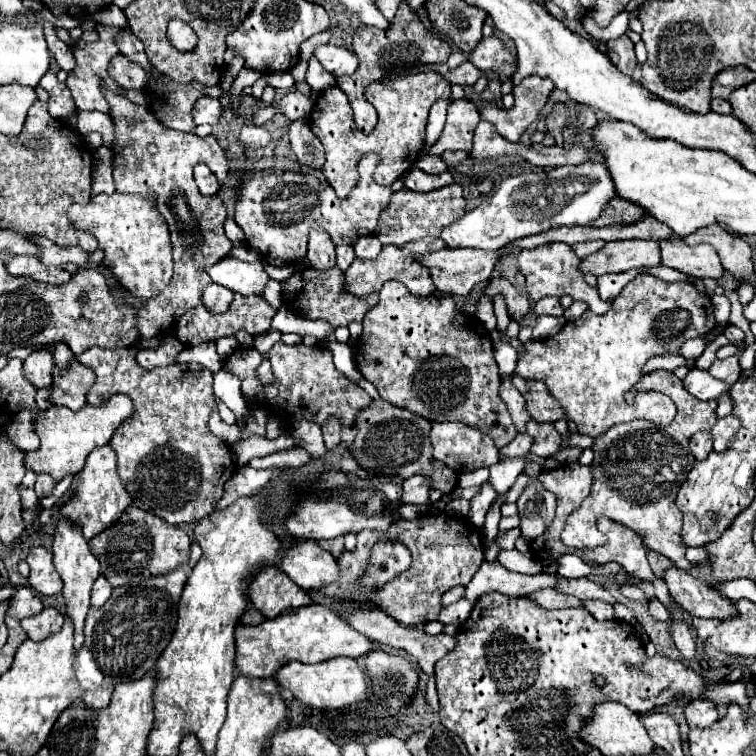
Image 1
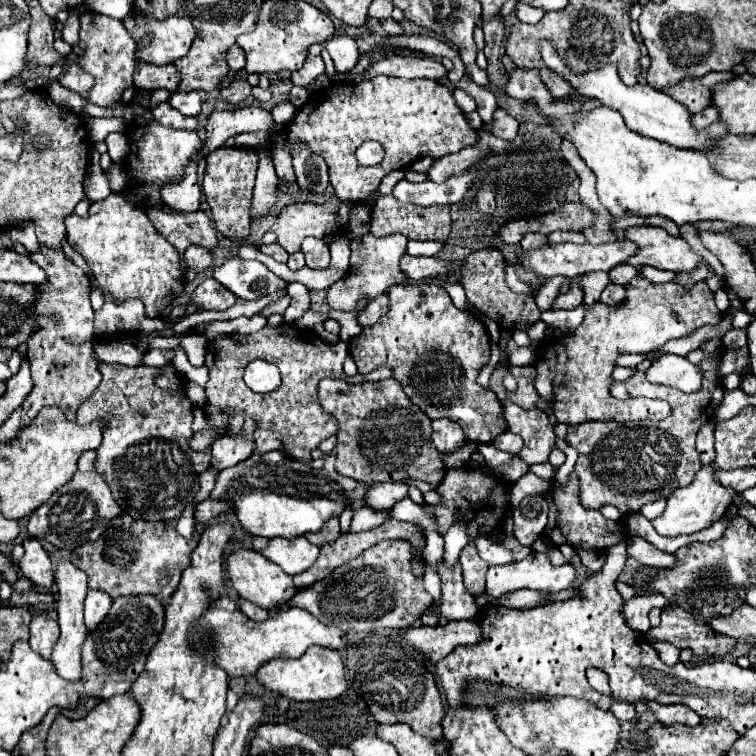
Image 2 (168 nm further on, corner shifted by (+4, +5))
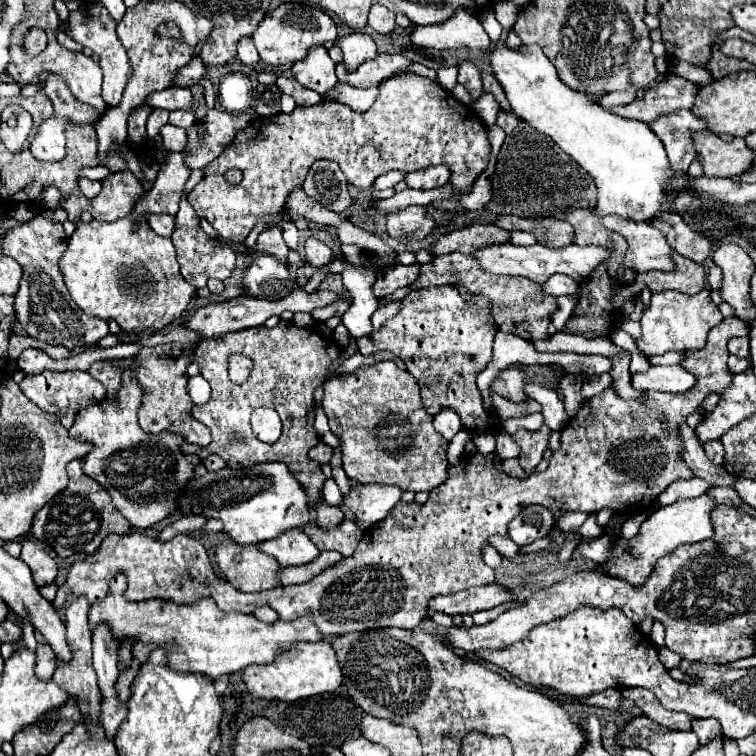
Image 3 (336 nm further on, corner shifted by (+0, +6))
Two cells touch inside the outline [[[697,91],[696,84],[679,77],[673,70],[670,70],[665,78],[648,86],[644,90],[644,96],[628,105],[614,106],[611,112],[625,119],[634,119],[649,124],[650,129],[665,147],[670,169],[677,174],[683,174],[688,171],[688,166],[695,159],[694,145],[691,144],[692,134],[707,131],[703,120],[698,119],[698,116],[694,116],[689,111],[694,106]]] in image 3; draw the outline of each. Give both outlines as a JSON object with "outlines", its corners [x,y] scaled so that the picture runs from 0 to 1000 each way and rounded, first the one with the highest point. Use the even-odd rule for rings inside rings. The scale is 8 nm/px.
{"outlines":[[[[886,93],[880,103],[857,114],[852,119],[852,127],[831,139],[812,140],[808,148],[827,157],[858,164],[876,152],[911,146],[918,140],[922,120],[921,111],[898,102]]],[[[898,146],[869,155],[858,163],[858,168],[876,187],[886,224],[896,230],[909,228],[910,220],[919,210],[914,180],[935,173],[930,159],[923,157],[923,153],[918,153],[911,146]]]]}

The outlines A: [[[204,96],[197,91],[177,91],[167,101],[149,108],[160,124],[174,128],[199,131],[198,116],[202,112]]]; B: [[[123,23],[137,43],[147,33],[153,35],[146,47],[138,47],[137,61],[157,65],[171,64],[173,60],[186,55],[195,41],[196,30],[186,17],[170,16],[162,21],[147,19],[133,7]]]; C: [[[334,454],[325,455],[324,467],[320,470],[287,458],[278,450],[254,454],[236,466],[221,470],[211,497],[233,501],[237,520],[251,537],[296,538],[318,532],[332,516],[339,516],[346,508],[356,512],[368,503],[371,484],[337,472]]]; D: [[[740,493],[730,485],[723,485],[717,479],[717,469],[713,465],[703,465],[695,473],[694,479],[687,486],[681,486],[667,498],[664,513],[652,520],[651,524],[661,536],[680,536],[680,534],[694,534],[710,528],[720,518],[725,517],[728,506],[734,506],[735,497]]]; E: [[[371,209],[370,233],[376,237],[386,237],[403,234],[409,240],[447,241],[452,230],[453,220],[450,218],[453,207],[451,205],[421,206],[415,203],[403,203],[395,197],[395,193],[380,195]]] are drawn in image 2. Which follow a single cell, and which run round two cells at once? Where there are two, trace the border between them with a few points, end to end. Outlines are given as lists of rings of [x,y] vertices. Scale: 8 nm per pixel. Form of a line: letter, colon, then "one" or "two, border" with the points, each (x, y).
A: two, border (167, 100), (171, 107), (184, 115), (194, 117)
B: one
C: one
D: one
E: one

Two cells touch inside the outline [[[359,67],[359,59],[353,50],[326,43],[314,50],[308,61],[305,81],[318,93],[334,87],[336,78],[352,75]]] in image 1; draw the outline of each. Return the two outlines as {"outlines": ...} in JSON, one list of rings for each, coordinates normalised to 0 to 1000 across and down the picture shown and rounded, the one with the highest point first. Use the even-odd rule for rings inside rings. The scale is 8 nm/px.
{"outlines":[[[[438,57],[422,60],[415,66],[414,74],[442,102],[466,99],[475,89],[475,78],[471,70],[455,61],[439,60]]],[[[415,74],[407,81],[407,94],[405,94],[403,102],[409,115],[421,123],[442,115],[446,103],[431,94]]]]}

